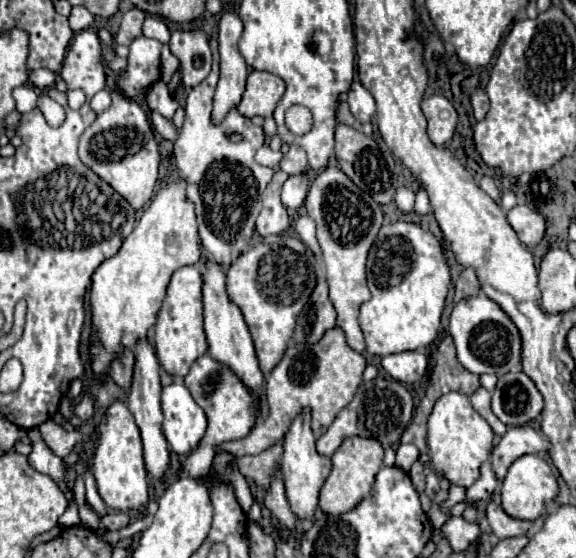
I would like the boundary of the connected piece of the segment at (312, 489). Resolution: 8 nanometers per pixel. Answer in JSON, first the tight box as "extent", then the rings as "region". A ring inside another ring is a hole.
{"extent":[280,408,330,518],"region":[[[304,408],[290,424],[286,436],[284,436],[284,454],[280,460],[280,472],[284,478],[284,488],[286,488],[286,498],[288,504],[292,508],[292,512],[298,518],[312,518],[314,510],[318,506],[318,492],[324,484],[324,480],[330,474],[330,458],[318,454],[316,450],[316,438],[312,432],[312,416],[310,416],[310,408]]]}

